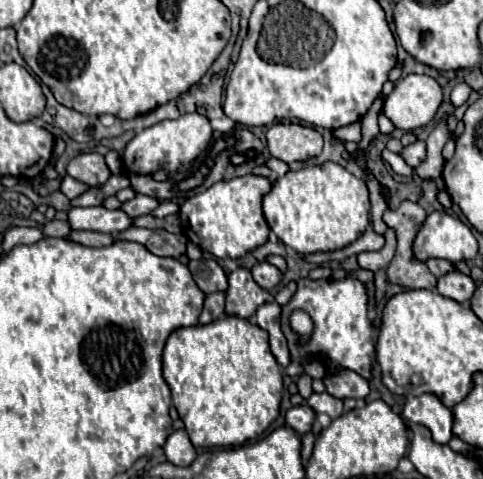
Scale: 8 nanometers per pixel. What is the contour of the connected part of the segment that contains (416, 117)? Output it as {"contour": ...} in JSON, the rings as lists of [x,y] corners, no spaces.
{"contour":[[[408,74],[406,78],[396,82],[392,94],[384,100],[382,110],[396,128],[400,128],[404,132],[412,132],[414,128],[426,126],[434,118],[438,106],[442,104],[442,96],[444,96],[442,86],[434,78],[430,78],[426,74]]]}

